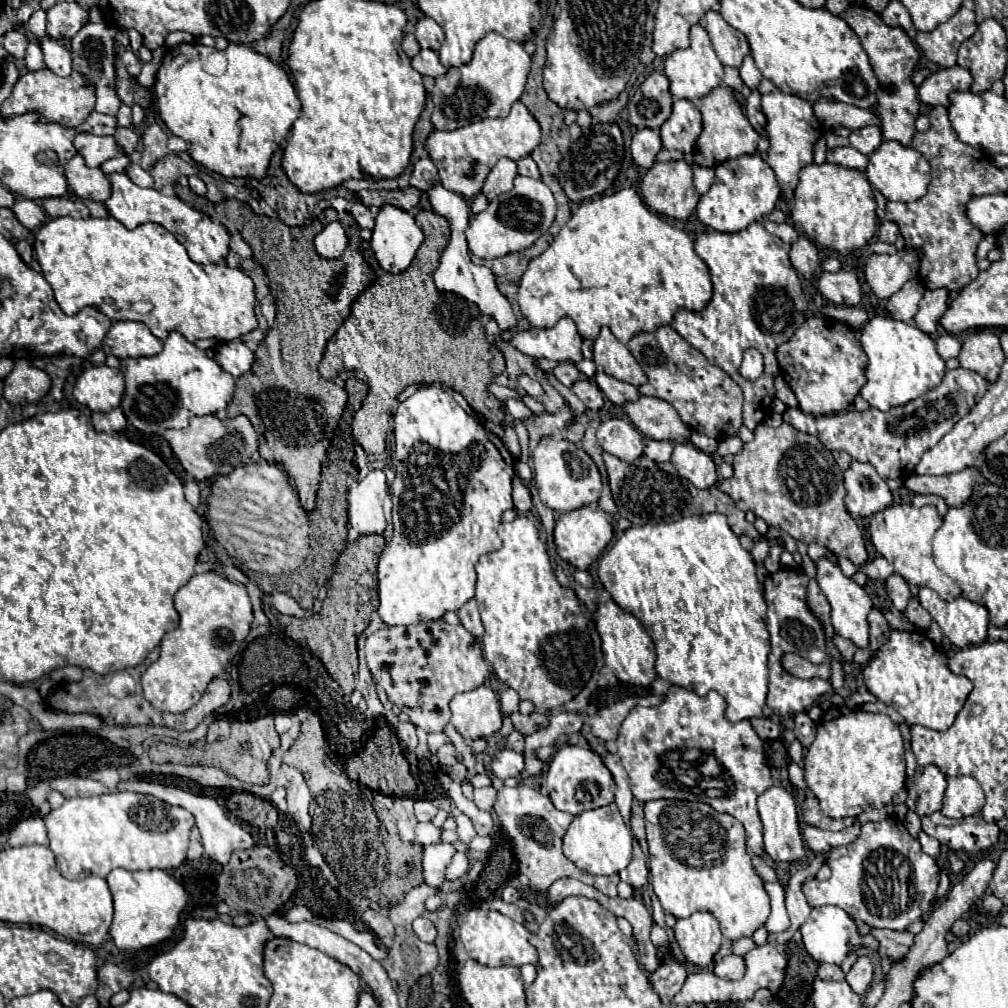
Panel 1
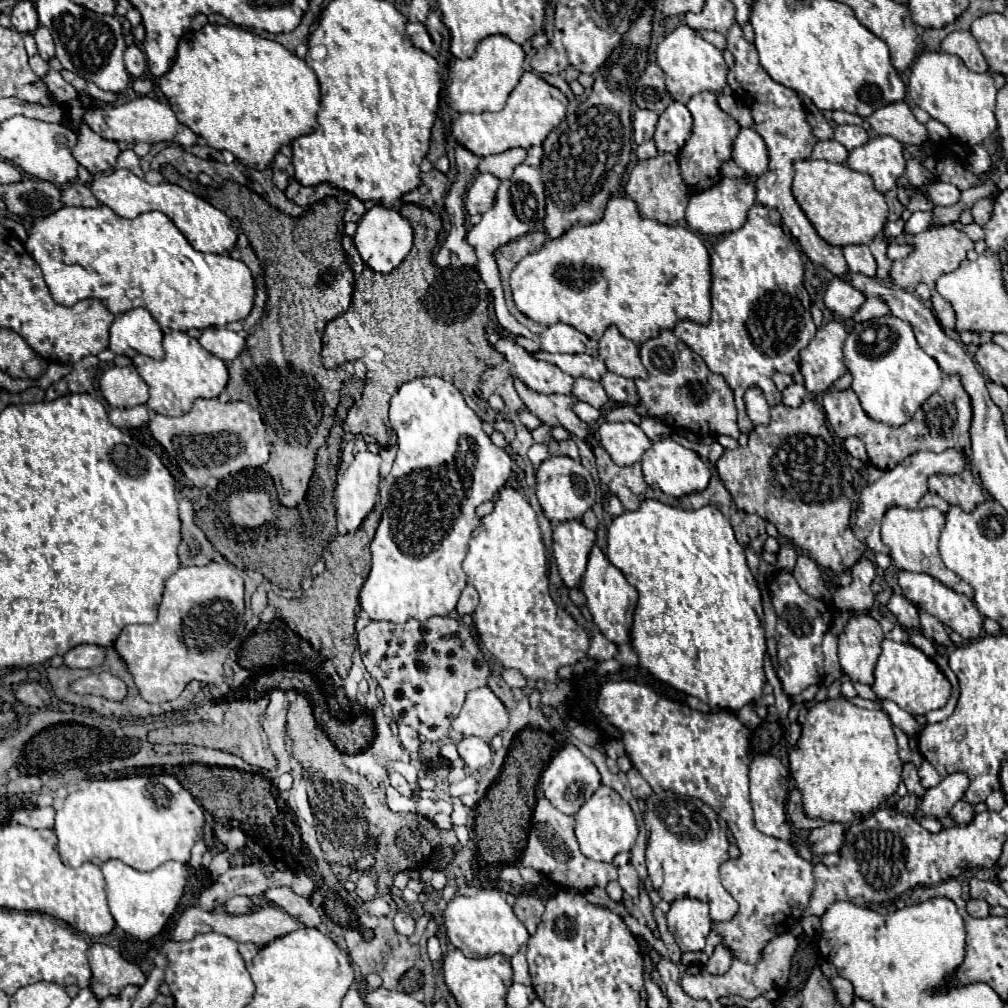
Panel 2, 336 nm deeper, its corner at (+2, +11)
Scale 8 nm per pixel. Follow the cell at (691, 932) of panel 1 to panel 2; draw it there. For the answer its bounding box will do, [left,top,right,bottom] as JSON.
[667,898,711,952]

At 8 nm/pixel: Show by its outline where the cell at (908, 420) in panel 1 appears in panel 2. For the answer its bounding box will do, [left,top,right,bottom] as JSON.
[823,376,973,470]

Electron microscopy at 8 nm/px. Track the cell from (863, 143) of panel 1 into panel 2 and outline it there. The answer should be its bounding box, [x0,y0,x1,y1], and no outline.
[835,126,869,150]

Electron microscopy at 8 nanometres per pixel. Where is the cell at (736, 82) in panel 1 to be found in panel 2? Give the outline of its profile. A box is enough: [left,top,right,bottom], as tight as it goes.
[699,30,727,50]

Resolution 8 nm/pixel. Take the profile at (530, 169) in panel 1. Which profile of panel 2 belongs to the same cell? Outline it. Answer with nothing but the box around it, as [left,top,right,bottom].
[525,146,543,168]

